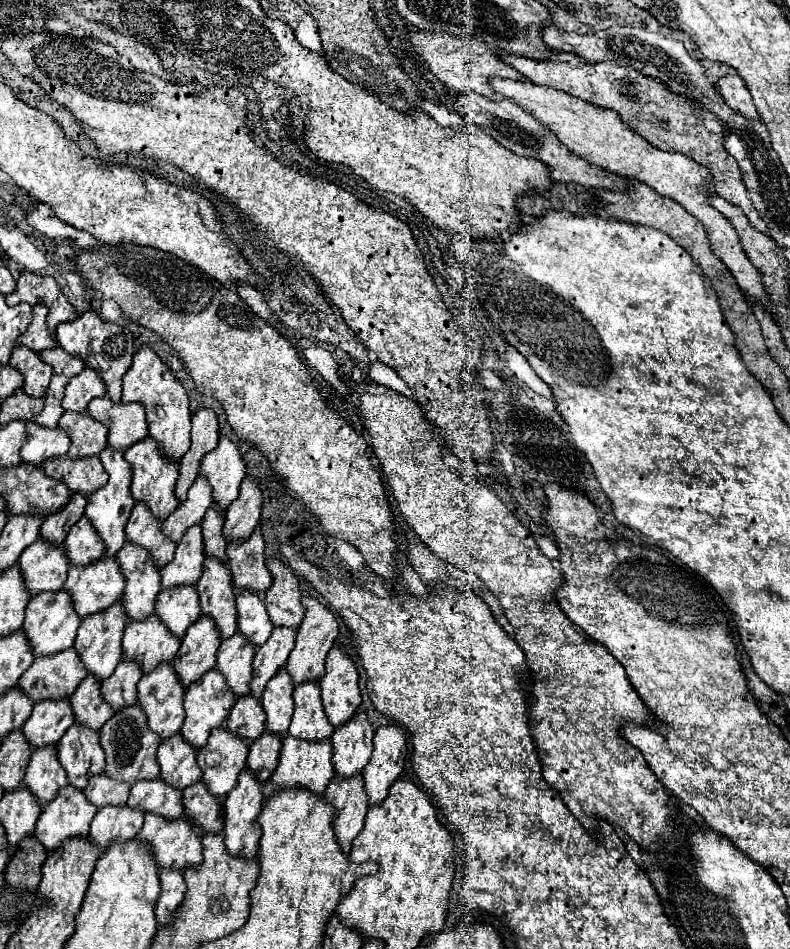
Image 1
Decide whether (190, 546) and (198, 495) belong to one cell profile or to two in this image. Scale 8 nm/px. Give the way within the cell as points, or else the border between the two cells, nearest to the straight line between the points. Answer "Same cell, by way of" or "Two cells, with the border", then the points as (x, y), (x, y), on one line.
Two cells, with the border (177, 544), (182, 540), (182, 537), (186, 534), (186, 531), (188, 531), (190, 527), (193, 527), (197, 524), (201, 524)

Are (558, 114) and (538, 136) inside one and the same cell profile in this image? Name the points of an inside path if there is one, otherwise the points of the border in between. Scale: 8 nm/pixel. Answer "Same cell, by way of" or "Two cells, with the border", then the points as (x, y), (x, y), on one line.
Two cells, with the border (515, 103), (524, 111), (530, 113), (530, 115), (533, 115), (537, 122), (542, 123), (544, 127), (552, 131), (572, 153), (576, 154)

